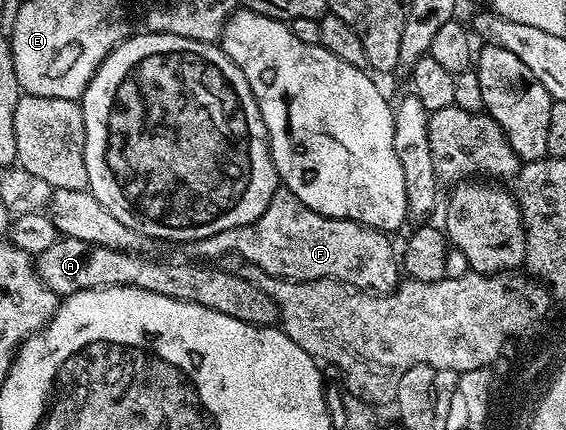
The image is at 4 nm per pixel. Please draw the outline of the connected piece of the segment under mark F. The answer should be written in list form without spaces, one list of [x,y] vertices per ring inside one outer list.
[[[282,185],[255,223],[233,227],[207,239],[195,239],[189,244],[188,251],[202,261],[237,257],[276,279],[301,283],[337,279],[349,287],[357,287],[359,291],[388,295],[397,289],[400,282],[400,259],[390,239],[387,232],[377,231],[374,227],[316,213]]]

